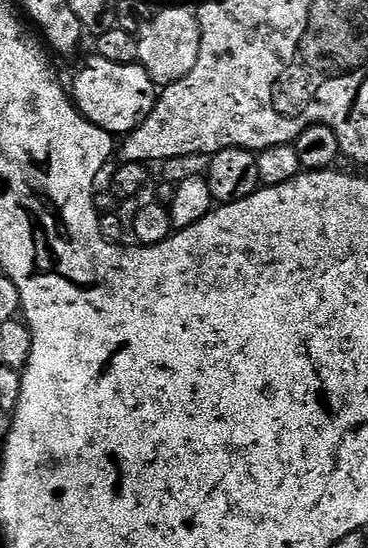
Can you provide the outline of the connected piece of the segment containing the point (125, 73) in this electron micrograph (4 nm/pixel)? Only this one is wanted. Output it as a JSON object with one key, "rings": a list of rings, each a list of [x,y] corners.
{"rings":[[[97,53],[90,54],[80,72],[70,83],[70,94],[76,108],[94,125],[106,129],[113,137],[131,135],[154,109],[158,98],[158,84],[139,62],[115,64]]]}

